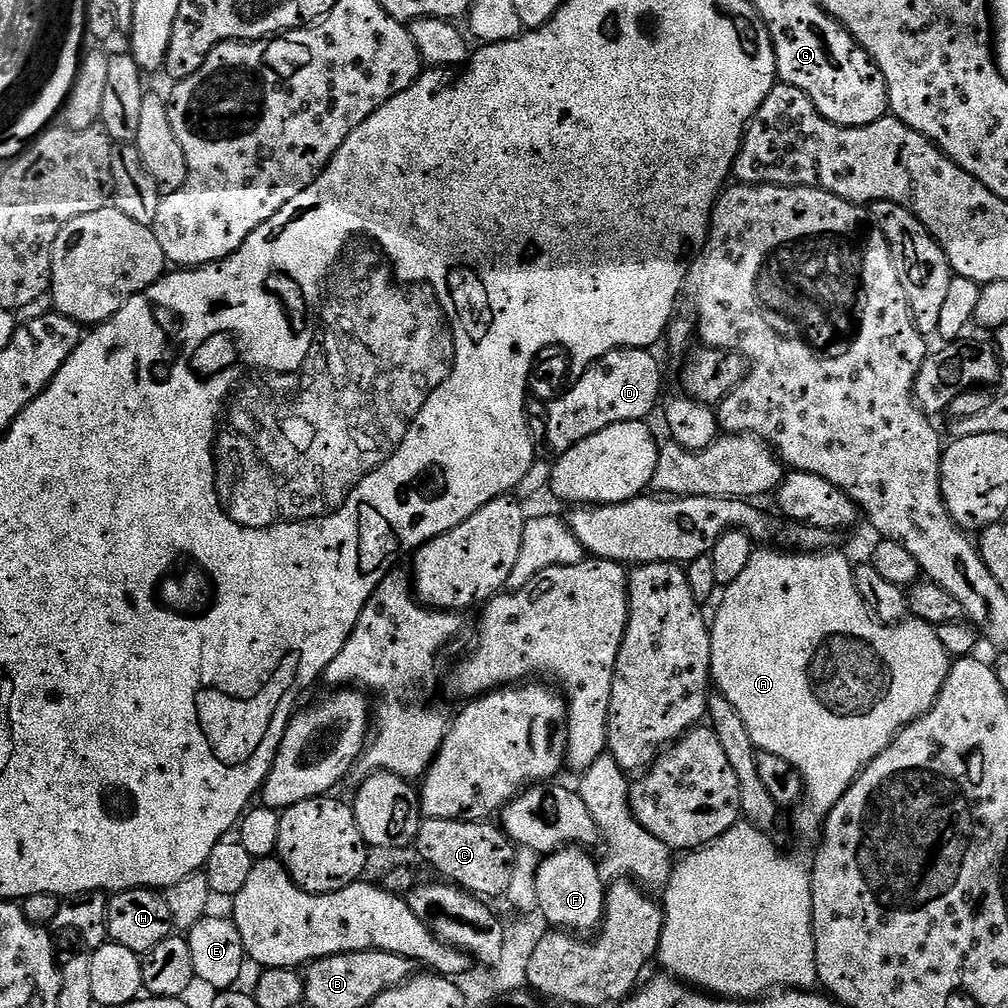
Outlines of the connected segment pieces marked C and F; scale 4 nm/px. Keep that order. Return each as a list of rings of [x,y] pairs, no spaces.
[[[421,819],[420,829],[414,841],[414,849],[436,872],[441,872],[445,881],[451,882],[465,892],[471,892],[477,898],[488,896],[507,897],[510,890],[510,878],[514,878],[514,862],[517,845],[505,834],[503,828],[492,822],[479,820],[430,820]]]
[[[580,846],[560,848],[547,853],[536,871],[538,898],[536,907],[539,915],[549,920],[556,930],[567,930],[573,934],[592,934],[601,927],[604,919],[604,897],[606,880],[600,875],[599,863],[587,856]]]

